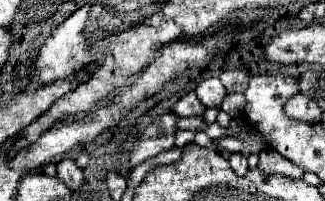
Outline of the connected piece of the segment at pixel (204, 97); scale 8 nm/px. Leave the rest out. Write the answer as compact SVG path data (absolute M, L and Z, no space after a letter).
M219 78L203 80L203 82L197 86L195 92L197 92L199 100L201 100L207 108L221 108L221 102L223 102L223 98L225 98L225 94L227 94Z

